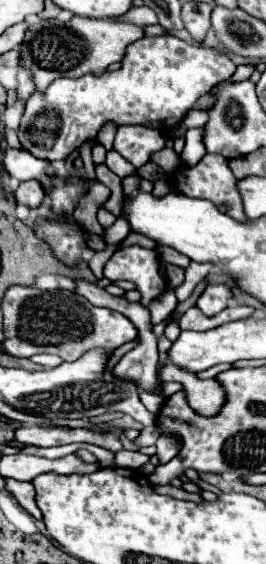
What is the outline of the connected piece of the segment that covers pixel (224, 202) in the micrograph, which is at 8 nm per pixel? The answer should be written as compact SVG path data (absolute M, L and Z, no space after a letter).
M205 154L199 164L195 166L179 166L171 176L169 182L173 184L173 190L189 196L189 198L205 198L213 202L221 212L231 216L233 220L247 220L241 204L241 194L237 192L237 178L233 176L227 160L221 154Z

